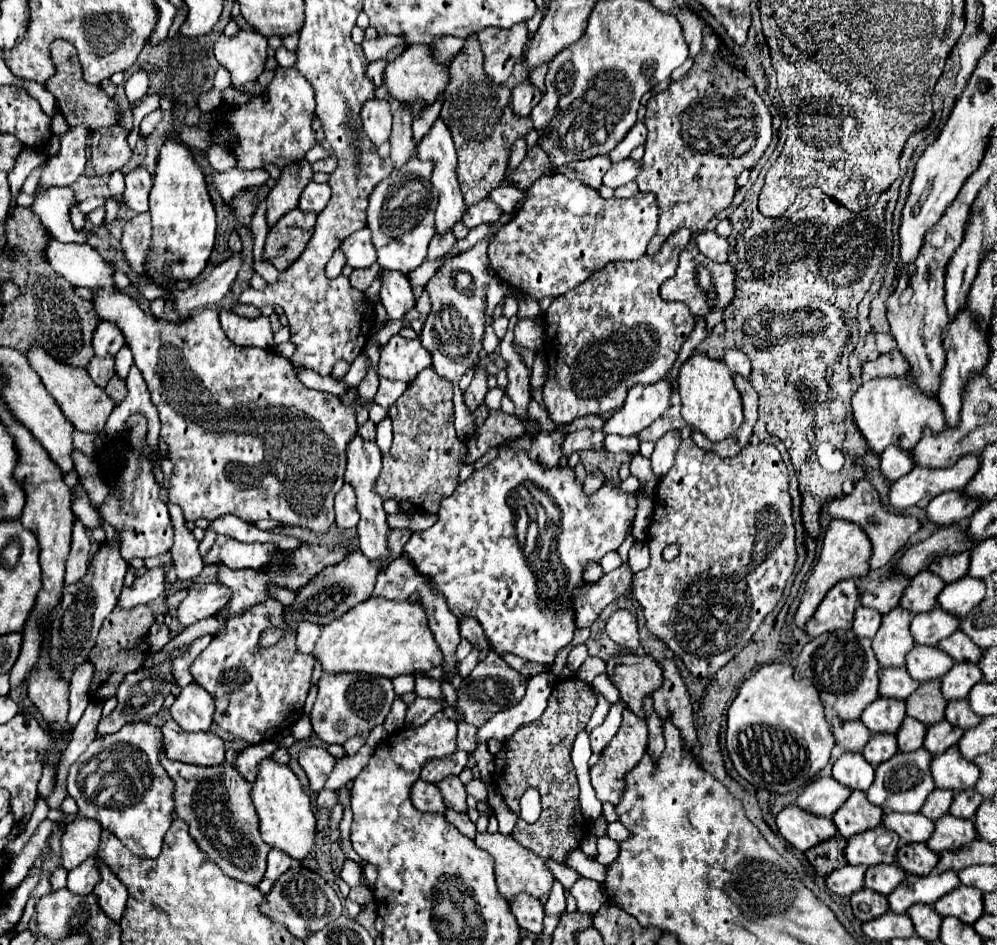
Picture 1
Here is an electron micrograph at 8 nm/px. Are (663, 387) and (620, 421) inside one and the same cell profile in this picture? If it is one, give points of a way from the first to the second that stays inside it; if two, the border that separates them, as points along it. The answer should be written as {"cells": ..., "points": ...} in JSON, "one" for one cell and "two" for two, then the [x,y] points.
{"cells":"one","points":[[656,407],[628,423],[620,423]]}

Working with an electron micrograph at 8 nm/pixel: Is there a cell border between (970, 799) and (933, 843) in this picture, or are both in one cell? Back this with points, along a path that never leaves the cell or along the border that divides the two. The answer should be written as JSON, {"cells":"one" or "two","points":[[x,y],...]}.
{"cells":"two","points":[[949,813],[950,815],[956,816],[958,819],[972,820]]}

